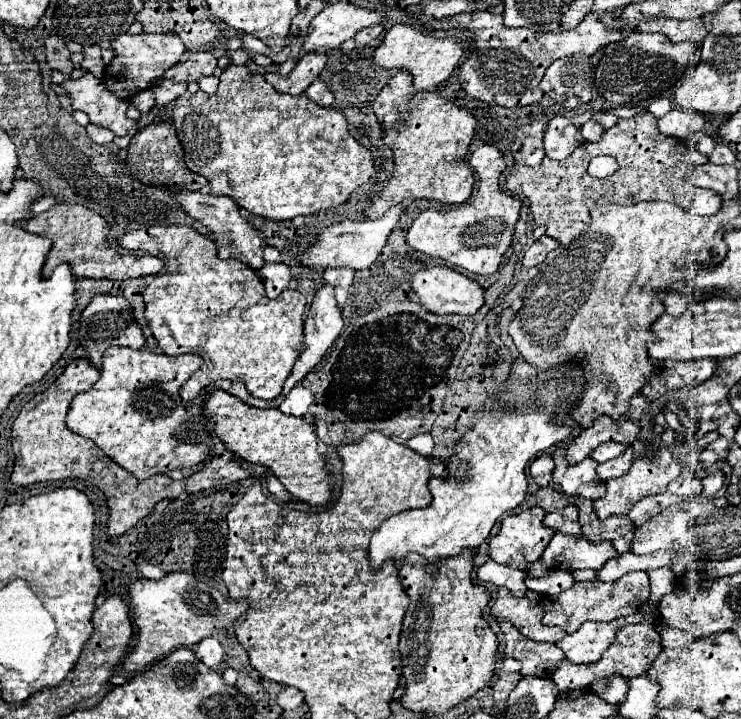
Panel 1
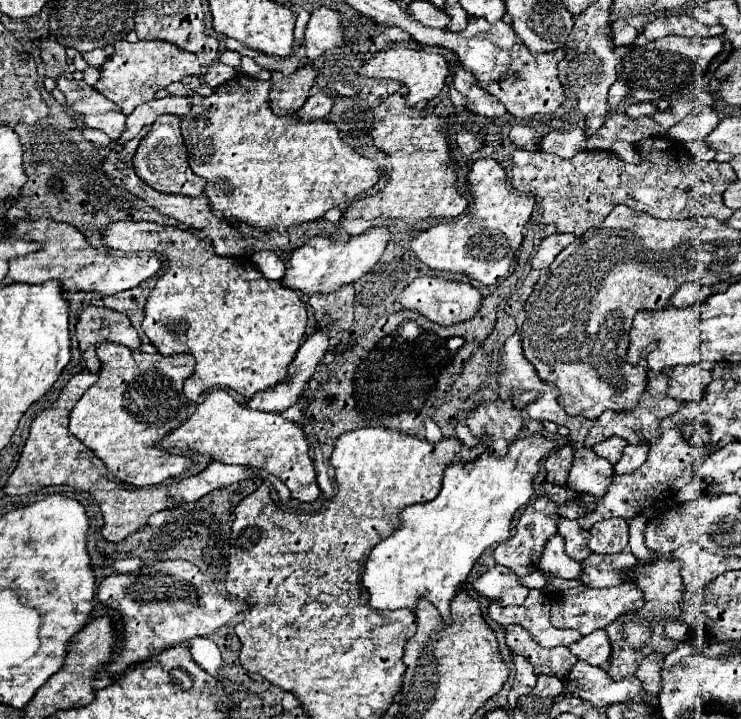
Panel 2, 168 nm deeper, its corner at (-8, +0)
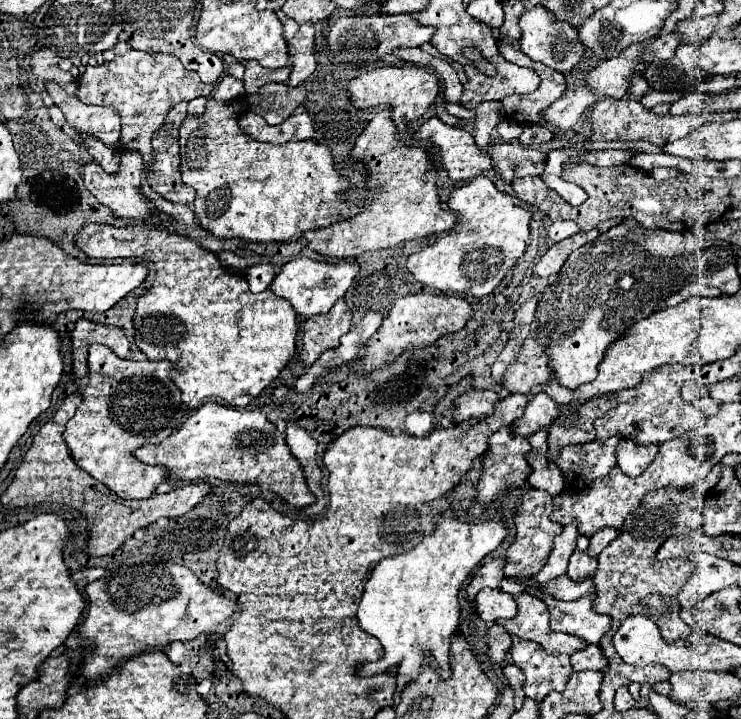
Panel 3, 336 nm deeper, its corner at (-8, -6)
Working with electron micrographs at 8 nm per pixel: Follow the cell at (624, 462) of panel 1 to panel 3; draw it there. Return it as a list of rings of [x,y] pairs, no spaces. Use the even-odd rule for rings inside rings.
[[[620,438],[616,448],[616,464],[626,476],[640,476],[654,460],[654,450],[658,450],[654,444],[642,446],[630,438]]]

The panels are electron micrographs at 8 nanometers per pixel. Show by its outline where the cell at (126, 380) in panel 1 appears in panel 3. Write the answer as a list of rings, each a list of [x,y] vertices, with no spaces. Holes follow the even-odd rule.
[[[92,344],[88,350],[88,386],[82,390],[82,404],[78,406],[72,420],[68,420],[64,430],[64,442],[68,444],[68,450],[74,458],[74,462],[88,472],[94,480],[108,486],[114,494],[118,494],[122,500],[144,500],[150,498],[160,482],[166,478],[166,470],[160,466],[148,466],[142,462],[136,462],[132,452],[144,444],[156,444],[162,442],[172,434],[174,428],[178,428],[186,420],[186,406],[180,400],[180,390],[172,382],[170,372],[174,366],[168,360],[162,362],[134,362],[118,358],[108,346],[104,344]]]

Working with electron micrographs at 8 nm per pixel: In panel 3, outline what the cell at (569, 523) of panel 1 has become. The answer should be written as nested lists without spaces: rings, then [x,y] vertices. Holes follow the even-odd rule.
[[[580,536],[578,538],[578,546],[576,546],[574,554],[570,556],[570,566],[568,566],[568,572],[566,574],[574,582],[582,582],[584,578],[594,576],[596,566],[598,566],[598,562],[592,556],[588,556],[588,538],[586,536]]]

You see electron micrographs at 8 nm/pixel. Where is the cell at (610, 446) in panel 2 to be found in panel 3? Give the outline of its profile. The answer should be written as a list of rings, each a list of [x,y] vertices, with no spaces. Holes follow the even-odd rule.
[[[614,434],[606,438],[604,442],[588,442],[588,444],[576,444],[576,446],[564,446],[554,460],[558,468],[564,474],[564,480],[568,484],[580,484],[580,482],[592,482],[596,478],[602,478],[610,472],[610,468],[616,466],[616,446],[620,442],[620,436]]]

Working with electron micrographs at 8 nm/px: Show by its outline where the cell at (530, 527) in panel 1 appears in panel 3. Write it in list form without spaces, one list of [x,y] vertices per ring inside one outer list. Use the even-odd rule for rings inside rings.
[[[530,488],[522,496],[522,502],[520,502],[520,506],[516,510],[516,516],[514,516],[516,540],[512,542],[512,546],[508,548],[508,554],[506,554],[506,558],[508,558],[508,564],[504,568],[506,576],[530,578],[546,564],[546,560],[548,560],[548,556],[552,552],[554,538],[562,532],[562,526],[550,520],[550,512],[552,512],[552,498],[544,490]]]

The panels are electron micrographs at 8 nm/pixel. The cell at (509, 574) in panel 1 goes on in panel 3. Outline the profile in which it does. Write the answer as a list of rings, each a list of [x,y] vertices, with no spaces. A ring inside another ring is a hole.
[[[484,588],[476,596],[476,612],[488,624],[500,618],[514,618],[518,612],[518,606],[514,602],[514,596],[504,594],[500,590]]]

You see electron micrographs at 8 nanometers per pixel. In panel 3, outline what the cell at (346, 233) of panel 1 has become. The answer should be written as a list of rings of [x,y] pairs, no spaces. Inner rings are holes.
[[[294,258],[282,266],[280,274],[270,284],[270,290],[276,296],[288,300],[294,306],[298,318],[306,320],[314,314],[326,314],[336,304],[336,300],[340,300],[346,294],[346,290],[352,286],[352,280],[356,274],[358,274],[358,266],[344,262],[344,260],[314,262],[310,258]]]

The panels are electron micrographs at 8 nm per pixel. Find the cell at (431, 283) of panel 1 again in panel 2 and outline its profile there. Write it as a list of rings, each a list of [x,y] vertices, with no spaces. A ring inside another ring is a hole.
[[[420,276],[404,288],[404,292],[400,294],[400,302],[404,308],[416,310],[432,322],[438,320],[438,324],[442,324],[442,326],[452,326],[452,324],[472,318],[478,312],[478,308],[482,304],[482,294],[476,286],[472,286],[468,282],[444,280],[444,278],[436,278],[436,276]]]

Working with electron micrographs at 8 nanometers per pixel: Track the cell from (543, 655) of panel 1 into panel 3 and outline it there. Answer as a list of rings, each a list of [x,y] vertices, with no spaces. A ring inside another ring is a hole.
[[[512,636],[512,662],[524,672],[524,694],[536,702],[542,702],[550,692],[562,692],[570,674],[568,654],[546,654],[542,646]]]

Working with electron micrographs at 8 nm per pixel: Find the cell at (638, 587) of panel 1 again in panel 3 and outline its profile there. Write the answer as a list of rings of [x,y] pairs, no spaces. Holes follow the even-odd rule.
[[[592,594],[572,602],[562,602],[552,596],[542,598],[550,610],[550,628],[582,638],[588,644],[598,644],[600,638],[610,630],[608,618],[592,610]]]

